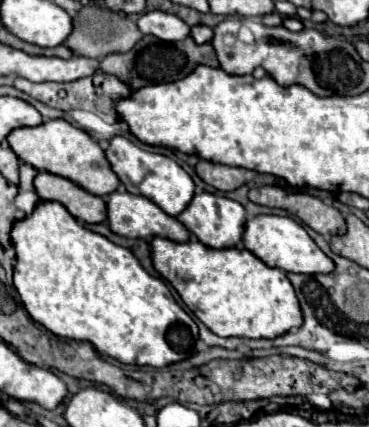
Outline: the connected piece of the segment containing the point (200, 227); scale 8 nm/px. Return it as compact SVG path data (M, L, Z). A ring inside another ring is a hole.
M200 193L194 195L188 207L176 217L184 227L194 233L204 245L212 249L226 249L226 247L238 247L242 241L244 233L244 223L246 223L246 213L244 207L238 201L232 201L222 195L212 195L212 193Z

